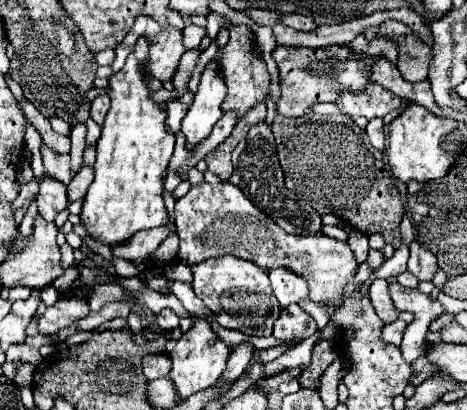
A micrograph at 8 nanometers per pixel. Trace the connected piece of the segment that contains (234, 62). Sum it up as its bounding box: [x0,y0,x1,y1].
[215,25,271,117]

